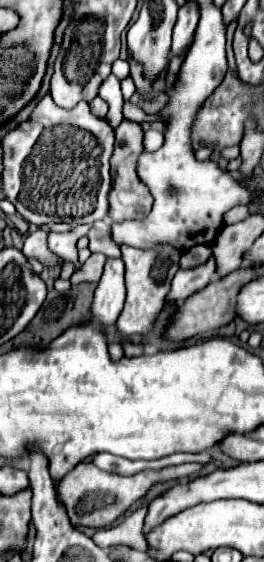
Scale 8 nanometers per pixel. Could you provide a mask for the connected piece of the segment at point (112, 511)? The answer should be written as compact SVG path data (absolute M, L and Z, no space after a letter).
M82 462L78 464L78 468L74 468L72 472L64 476L66 478L66 510L70 516L70 522L76 526L90 526L90 528L110 526L130 506L142 502L142 498L150 492L152 486L160 482L172 482L172 480L176 482L200 470L202 470L202 464L182 464L182 466L170 466L162 470L144 470L132 476L122 476L122 474L102 472L92 462Z

